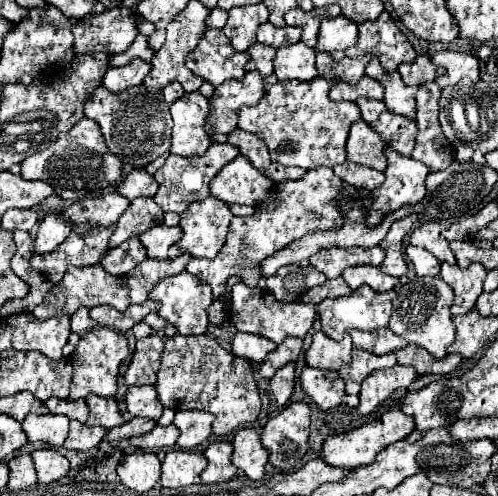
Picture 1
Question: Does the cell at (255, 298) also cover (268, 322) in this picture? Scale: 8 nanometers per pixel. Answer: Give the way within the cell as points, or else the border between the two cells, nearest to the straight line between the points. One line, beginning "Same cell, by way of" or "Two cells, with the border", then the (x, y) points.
Same cell, by way of (263, 310)

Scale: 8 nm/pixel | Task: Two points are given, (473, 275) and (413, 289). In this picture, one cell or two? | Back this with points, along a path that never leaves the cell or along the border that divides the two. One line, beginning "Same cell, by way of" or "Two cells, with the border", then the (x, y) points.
Two cells, with the border (439, 276), (454, 291), (455, 296), (451, 307), (451, 313), (453, 314), (453, 316)

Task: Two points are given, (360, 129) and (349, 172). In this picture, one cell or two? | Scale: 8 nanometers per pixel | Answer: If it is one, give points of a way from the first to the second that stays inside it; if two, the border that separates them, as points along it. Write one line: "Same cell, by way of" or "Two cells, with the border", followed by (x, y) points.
Two cells, with the border (347, 161), (355, 162), (356, 164), (367, 166), (368, 168), (373, 168), (374, 170), (379, 170), (380, 172), (384, 173)

